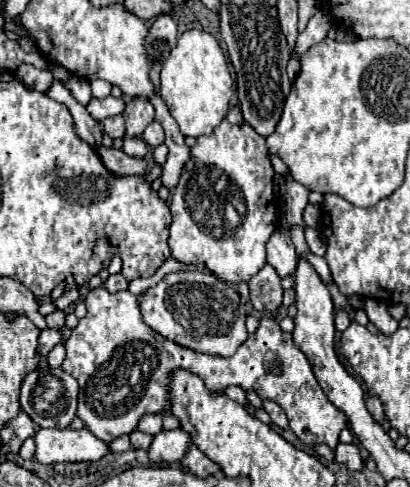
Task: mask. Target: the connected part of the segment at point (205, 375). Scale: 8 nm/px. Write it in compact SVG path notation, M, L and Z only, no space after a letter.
M104 287L92 289L84 299L86 309L88 309L86 317L80 319L80 323L72 331L70 339L64 343L66 359L62 363L62 369L66 373L70 373L80 385L76 415L84 421L84 425L96 437L110 443L120 435L130 435L138 427L138 421L146 413L170 413L170 401L172 401L170 373L182 367L186 371L198 375L212 395L224 393L224 389L230 385L238 385L244 391L250 391L250 389L256 391L262 399L276 401L284 409L284 413L288 415L290 429L296 433L296 437L304 445L328 445L330 449L336 447L340 431L344 427L348 427L348 417L328 401L328 397L324 395L322 387L318 385L318 381L312 373L312 365L308 363L306 355L292 343L292 333L284 333L278 327L276 319L262 317L256 333L250 333L248 339L238 347L238 351L232 357L214 357L214 355L196 353L188 347L172 343L170 339L152 331L144 323L136 299L138 297L132 295L130 291L108 293Z

